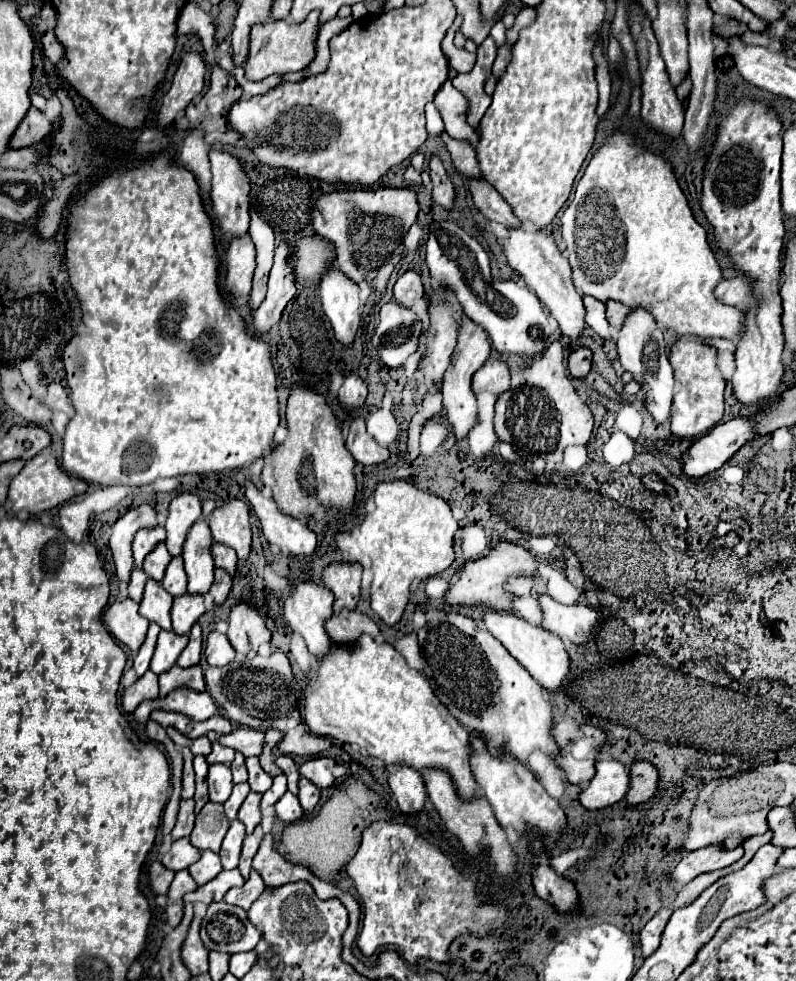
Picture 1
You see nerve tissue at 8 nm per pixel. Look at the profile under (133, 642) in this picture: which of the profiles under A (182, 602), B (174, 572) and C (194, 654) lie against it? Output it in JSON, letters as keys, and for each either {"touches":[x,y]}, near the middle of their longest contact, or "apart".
{"A":"apart","B":"apart","C":"apart"}

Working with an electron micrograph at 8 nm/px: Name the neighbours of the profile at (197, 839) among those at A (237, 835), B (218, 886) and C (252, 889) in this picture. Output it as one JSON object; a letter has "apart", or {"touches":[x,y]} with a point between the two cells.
{"A":{"touches":[224,836]},"B":"apart","C":"apart"}

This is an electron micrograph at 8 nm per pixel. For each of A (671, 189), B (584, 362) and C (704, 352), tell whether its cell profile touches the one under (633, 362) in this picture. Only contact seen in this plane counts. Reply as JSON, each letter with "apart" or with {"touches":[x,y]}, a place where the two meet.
{"A":{"touches":[647,310]},"B":"apart","C":{"touches":[675,382]}}

